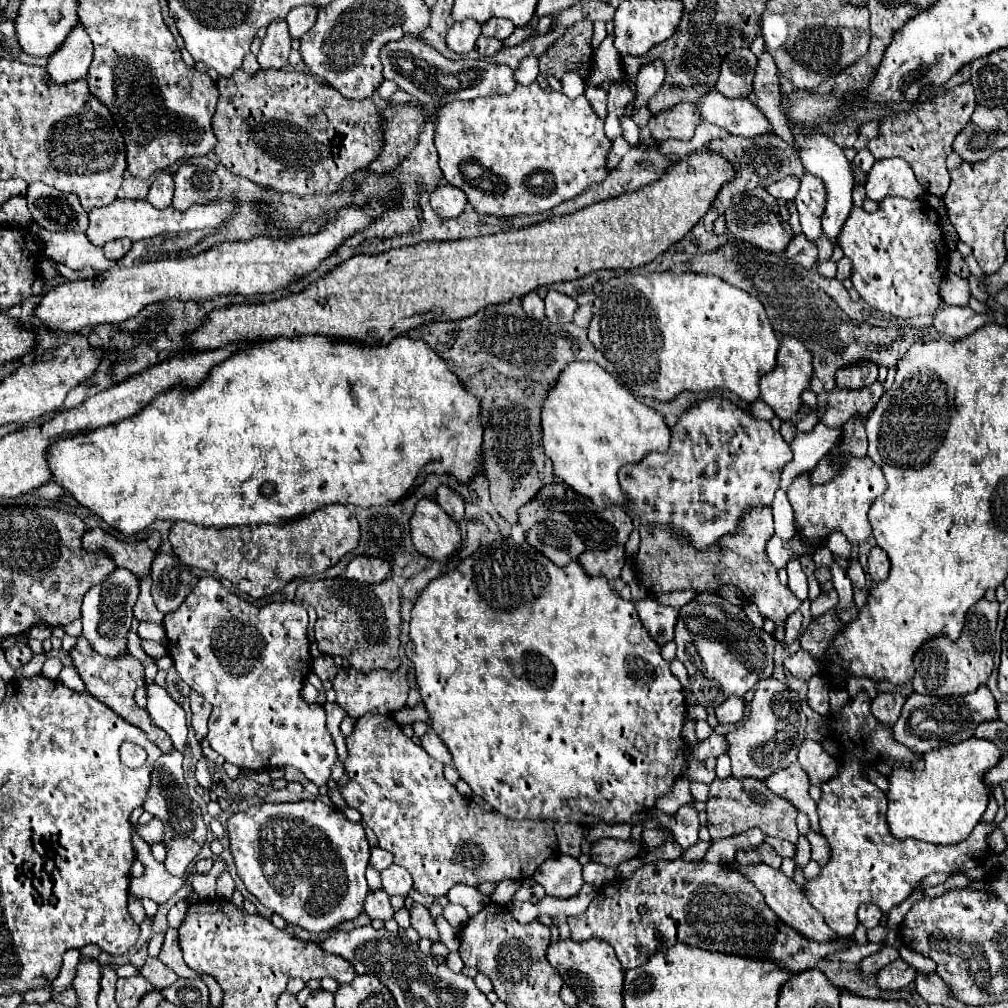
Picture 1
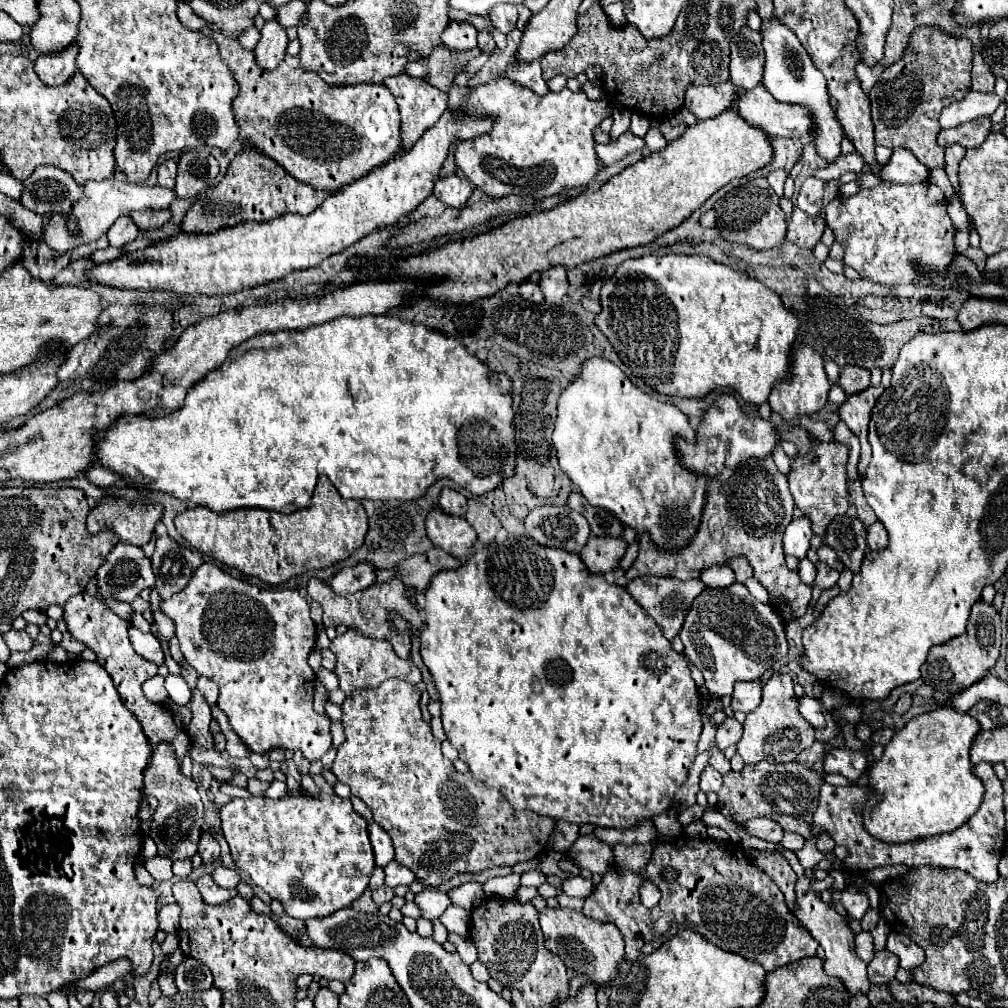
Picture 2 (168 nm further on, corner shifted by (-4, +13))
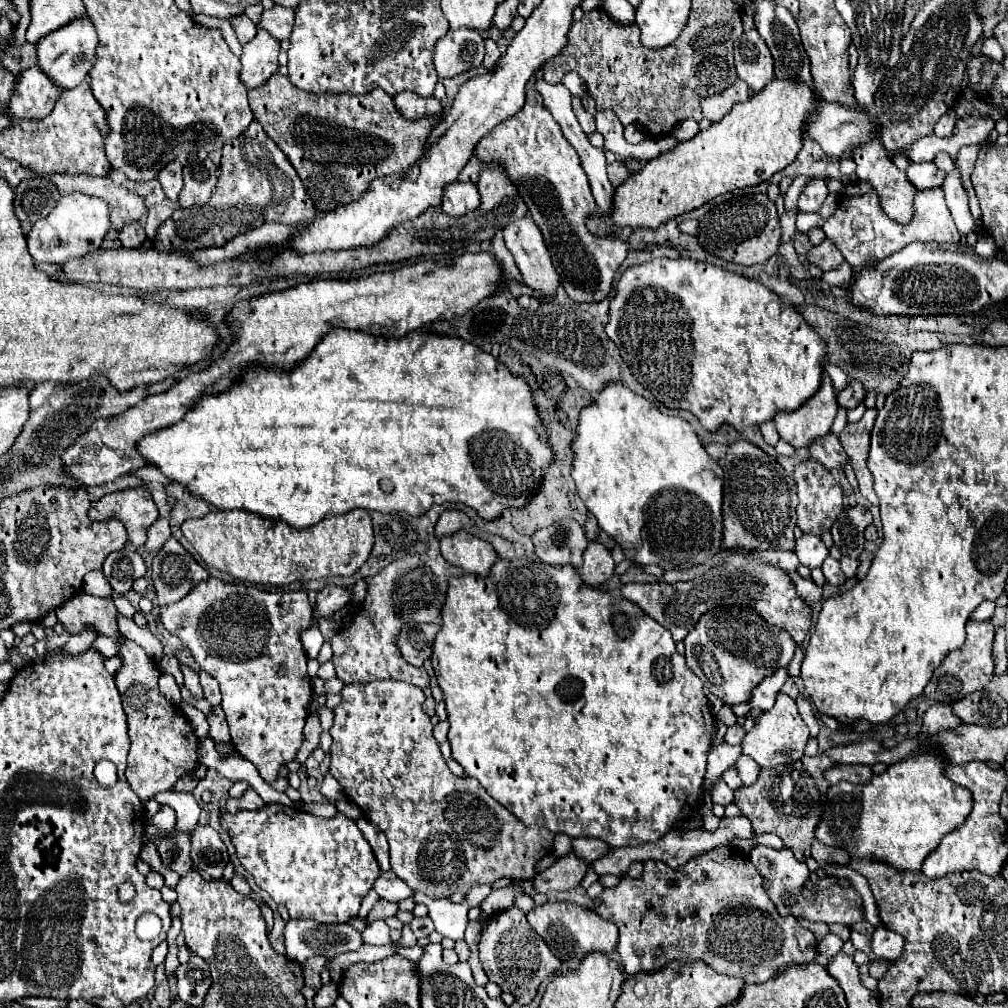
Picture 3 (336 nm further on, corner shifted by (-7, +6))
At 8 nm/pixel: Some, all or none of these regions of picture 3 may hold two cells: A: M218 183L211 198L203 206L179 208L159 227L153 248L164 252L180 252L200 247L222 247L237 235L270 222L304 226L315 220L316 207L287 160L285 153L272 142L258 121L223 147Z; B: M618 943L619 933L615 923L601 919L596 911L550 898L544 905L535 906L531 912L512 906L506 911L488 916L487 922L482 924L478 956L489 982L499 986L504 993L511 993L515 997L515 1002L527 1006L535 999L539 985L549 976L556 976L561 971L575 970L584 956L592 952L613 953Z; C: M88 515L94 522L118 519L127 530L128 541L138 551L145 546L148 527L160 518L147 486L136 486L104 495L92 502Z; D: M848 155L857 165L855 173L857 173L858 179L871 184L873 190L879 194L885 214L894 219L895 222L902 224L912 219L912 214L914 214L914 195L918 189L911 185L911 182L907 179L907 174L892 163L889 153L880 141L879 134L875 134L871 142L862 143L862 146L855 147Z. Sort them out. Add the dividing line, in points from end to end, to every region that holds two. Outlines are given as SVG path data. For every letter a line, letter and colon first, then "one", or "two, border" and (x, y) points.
A: one
B: two, border (526, 912), (526, 921), (560, 961), (561, 970)
C: one
D: one

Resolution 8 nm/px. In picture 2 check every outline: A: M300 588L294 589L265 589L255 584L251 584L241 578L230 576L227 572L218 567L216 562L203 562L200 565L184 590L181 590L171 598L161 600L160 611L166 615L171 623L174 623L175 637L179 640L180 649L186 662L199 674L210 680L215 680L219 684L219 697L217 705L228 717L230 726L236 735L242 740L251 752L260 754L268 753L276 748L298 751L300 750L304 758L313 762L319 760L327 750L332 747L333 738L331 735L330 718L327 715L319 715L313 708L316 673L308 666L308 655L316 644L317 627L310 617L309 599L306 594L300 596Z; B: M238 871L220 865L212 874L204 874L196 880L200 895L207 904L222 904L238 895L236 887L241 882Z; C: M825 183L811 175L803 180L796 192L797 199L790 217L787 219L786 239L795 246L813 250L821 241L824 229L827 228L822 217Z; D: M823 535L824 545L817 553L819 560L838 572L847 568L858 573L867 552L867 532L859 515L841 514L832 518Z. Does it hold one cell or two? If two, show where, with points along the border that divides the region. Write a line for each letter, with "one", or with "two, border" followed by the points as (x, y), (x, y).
A: one
B: two, border (212, 874), (213, 879), (222, 887), (235, 889)
C: two, border (795, 207), (810, 215), (820, 214)
D: two, border (824, 545), (834, 550), (845, 567)

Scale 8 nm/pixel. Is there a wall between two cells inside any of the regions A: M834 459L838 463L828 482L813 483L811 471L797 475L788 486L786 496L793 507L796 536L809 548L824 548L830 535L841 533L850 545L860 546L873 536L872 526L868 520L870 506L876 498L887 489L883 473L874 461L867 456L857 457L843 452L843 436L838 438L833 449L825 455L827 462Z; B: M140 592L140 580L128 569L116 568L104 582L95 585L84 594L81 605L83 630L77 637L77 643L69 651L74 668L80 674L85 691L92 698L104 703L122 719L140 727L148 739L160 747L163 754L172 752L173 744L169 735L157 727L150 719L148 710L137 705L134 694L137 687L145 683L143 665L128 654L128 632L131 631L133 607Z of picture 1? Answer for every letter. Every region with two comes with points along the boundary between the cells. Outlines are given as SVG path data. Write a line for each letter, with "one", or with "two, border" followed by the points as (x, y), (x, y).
A: one
B: two, border (80, 634), (94, 650), (106, 659), (115, 659), (118, 656), (127, 655)

